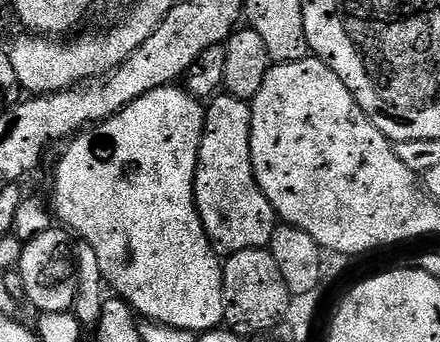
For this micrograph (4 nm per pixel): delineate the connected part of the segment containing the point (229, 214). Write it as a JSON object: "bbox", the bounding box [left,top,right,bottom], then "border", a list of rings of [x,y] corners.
{"bbox":[194,92,276,256],"border":[[[218,92],[213,95],[205,103],[204,117],[202,120],[202,138],[198,141],[198,163],[194,169],[194,203],[198,209],[198,215],[200,220],[204,224],[204,232],[208,236],[208,240],[214,245],[214,251],[219,256],[229,256],[240,252],[241,250],[260,250],[269,247],[272,240],[272,232],[276,225],[276,215],[272,204],[268,204],[268,200],[264,196],[264,192],[260,192],[260,188],[256,184],[254,179],[254,173],[252,172],[252,164],[250,163],[250,108],[249,105],[243,99],[234,97],[233,94],[225,92]]]}

